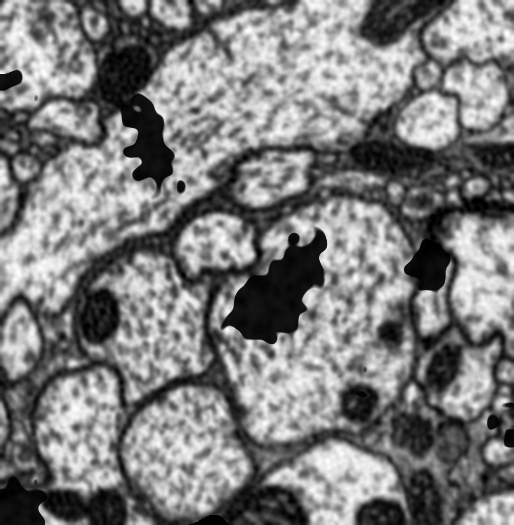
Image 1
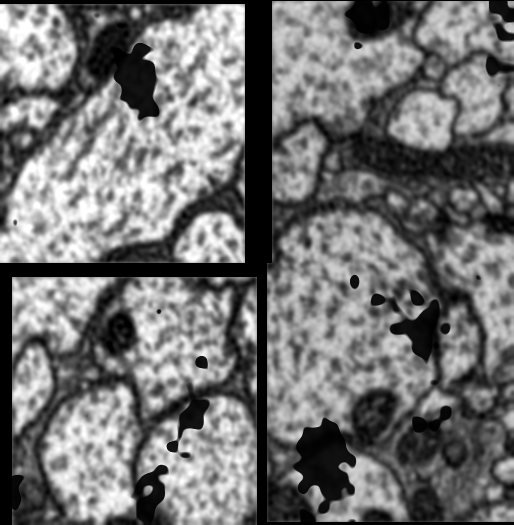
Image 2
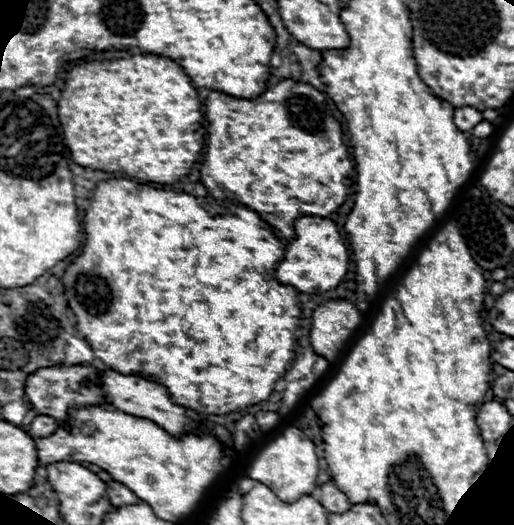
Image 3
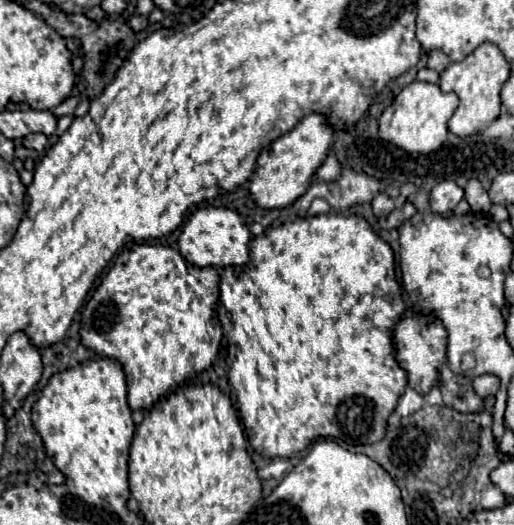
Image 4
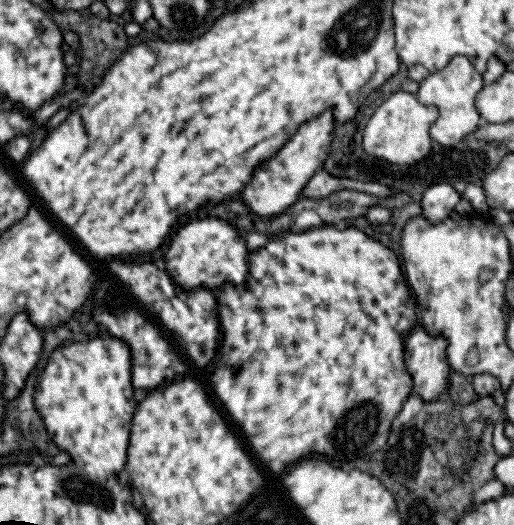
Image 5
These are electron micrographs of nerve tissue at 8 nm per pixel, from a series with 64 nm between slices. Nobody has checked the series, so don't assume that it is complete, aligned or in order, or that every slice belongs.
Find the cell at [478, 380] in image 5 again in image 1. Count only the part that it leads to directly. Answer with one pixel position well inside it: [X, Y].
[507, 372]

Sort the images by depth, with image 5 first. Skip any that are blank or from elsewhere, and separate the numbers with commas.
5, 4, 2, 3, 1

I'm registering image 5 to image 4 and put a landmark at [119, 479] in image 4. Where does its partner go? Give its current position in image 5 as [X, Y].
[117, 455]

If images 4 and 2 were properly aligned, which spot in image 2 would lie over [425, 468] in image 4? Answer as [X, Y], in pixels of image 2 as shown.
[429, 466]

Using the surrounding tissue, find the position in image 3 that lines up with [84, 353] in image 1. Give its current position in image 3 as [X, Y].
[279, 79]

